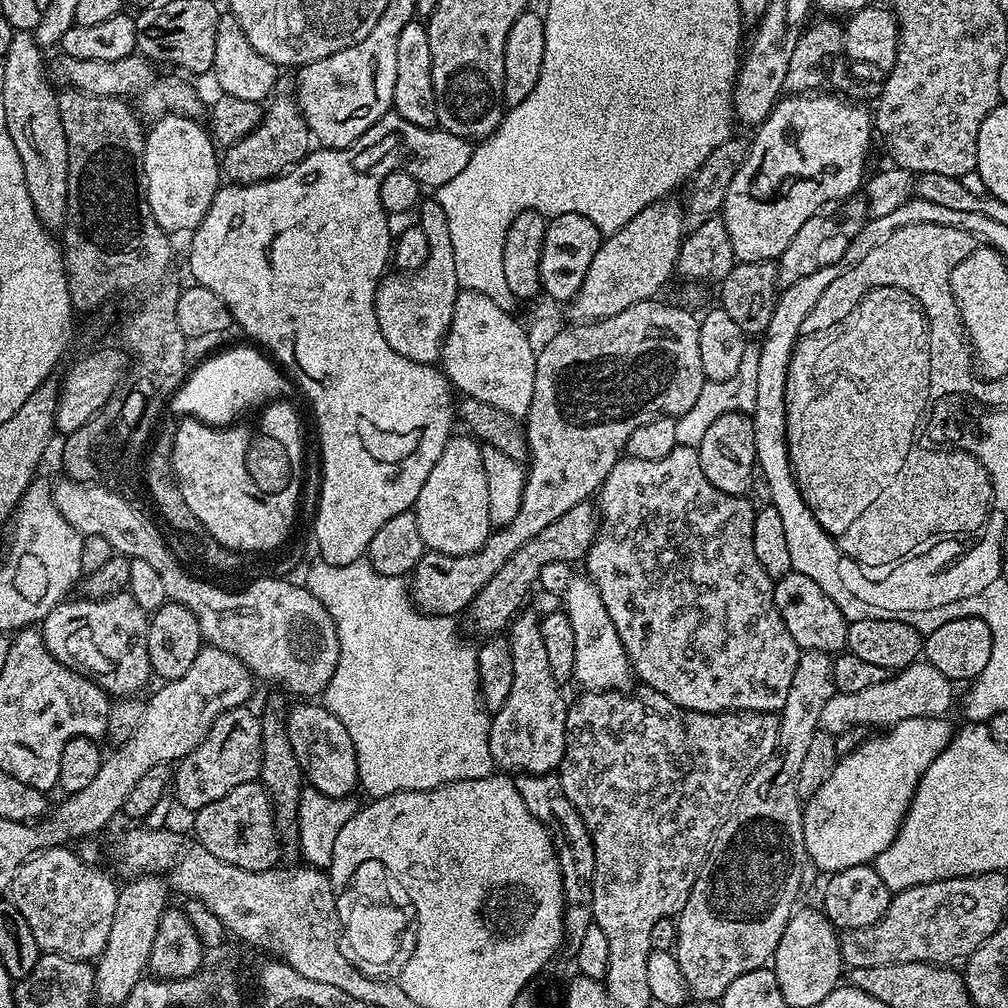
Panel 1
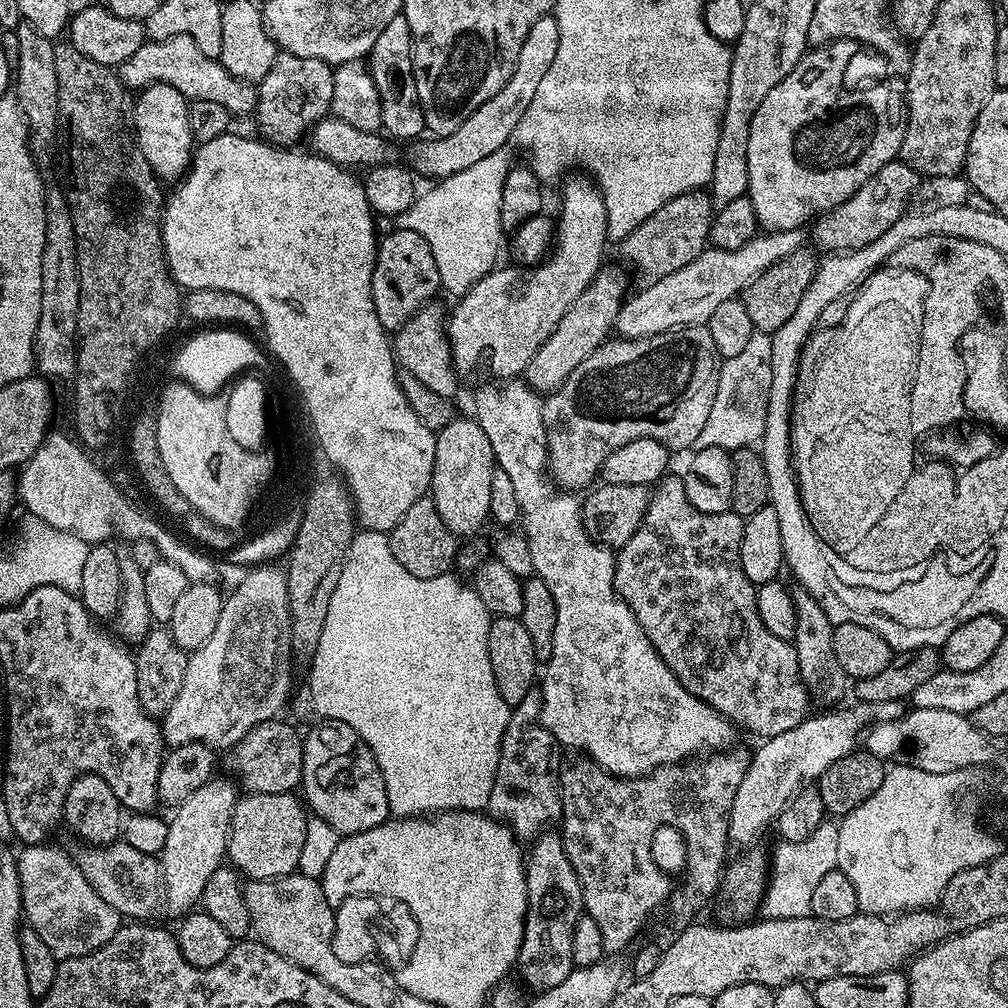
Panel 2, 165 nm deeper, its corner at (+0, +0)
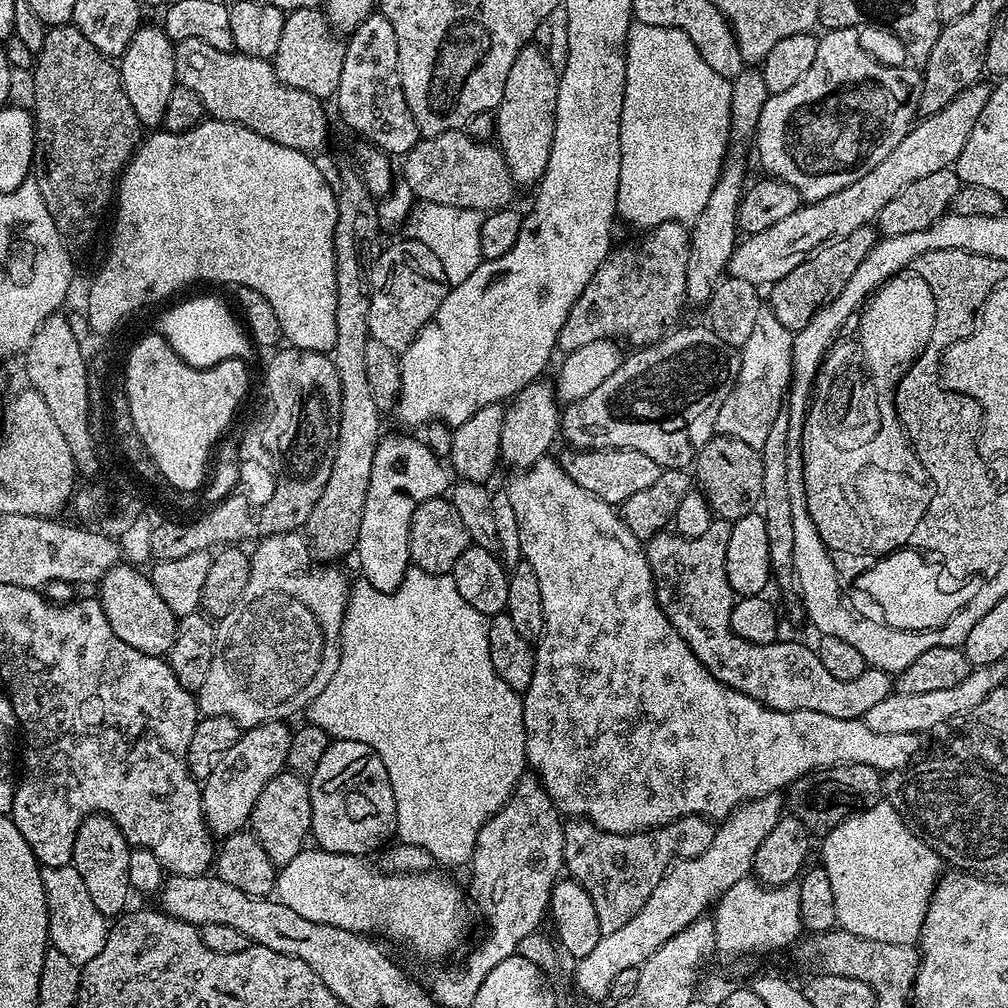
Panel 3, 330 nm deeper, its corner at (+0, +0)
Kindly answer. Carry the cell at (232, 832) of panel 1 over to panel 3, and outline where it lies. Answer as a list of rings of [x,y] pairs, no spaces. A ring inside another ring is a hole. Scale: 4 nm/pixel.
[[[287,770],[280,772],[258,794],[250,817],[250,831],[262,842],[262,848],[277,866],[290,862],[300,852],[305,851],[312,830],[312,811],[310,810],[310,790],[307,779]]]

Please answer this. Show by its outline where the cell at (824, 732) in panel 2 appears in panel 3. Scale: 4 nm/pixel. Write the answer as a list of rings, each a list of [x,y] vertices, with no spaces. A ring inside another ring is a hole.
[[[771,794],[747,800],[724,817],[716,828],[714,842],[710,842],[706,854],[675,861],[658,886],[654,886],[654,894],[646,898],[646,906],[642,906],[642,910],[638,910],[638,914],[634,914],[626,926],[614,930],[614,934],[601,936],[598,946],[594,946],[594,950],[590,950],[590,954],[586,954],[586,958],[575,965],[577,990],[592,1000],[603,1001],[610,990],[610,982],[614,982],[619,972],[639,968],[646,958],[650,958],[650,954],[654,954],[654,950],[658,950],[658,946],[701,919],[729,890],[728,880],[738,882],[748,878],[758,846],[762,846],[766,834],[774,830],[785,808],[785,801],[779,795]]]

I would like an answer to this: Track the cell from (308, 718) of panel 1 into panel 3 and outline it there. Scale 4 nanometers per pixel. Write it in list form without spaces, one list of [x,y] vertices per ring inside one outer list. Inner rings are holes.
[[[332,740],[307,782],[312,811],[310,836],[323,851],[367,857],[372,854],[368,852],[383,849],[393,839],[396,803],[390,774],[386,774],[382,758],[366,742]]]

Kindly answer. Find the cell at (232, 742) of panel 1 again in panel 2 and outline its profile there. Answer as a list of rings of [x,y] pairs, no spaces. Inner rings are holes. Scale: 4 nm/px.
[[[273,718],[254,726],[230,749],[228,768],[240,775],[238,784],[245,793],[295,793],[302,784],[303,753],[304,736],[296,733],[284,718]]]

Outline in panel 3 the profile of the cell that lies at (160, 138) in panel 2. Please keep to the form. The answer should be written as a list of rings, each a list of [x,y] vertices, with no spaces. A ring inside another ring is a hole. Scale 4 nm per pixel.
[[[141,26],[134,38],[130,38],[130,46],[126,46],[123,56],[119,57],[118,67],[126,98],[130,98],[130,106],[134,106],[134,114],[140,119],[141,125],[148,130],[159,129],[164,123],[170,90],[177,86],[173,41],[168,39],[163,27]]]

